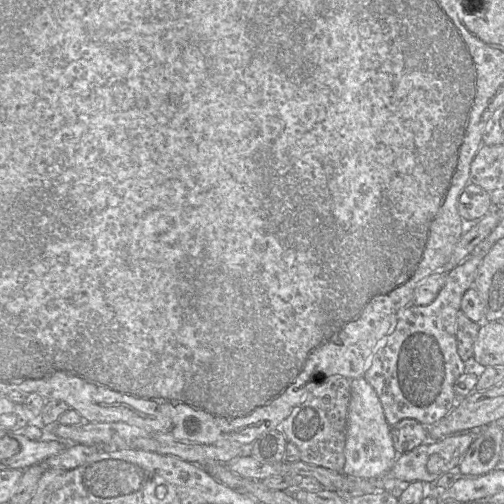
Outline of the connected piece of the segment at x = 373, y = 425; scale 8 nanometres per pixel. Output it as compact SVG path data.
M364 376L351 380L345 444L345 465L342 473L346 476L365 479L380 478L391 470L398 456L391 436L391 426L386 420L376 391Z

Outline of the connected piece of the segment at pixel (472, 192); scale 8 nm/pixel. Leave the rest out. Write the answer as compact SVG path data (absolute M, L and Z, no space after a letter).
M468 183L458 199L459 214L466 223L477 222L492 209L488 193L473 183Z

